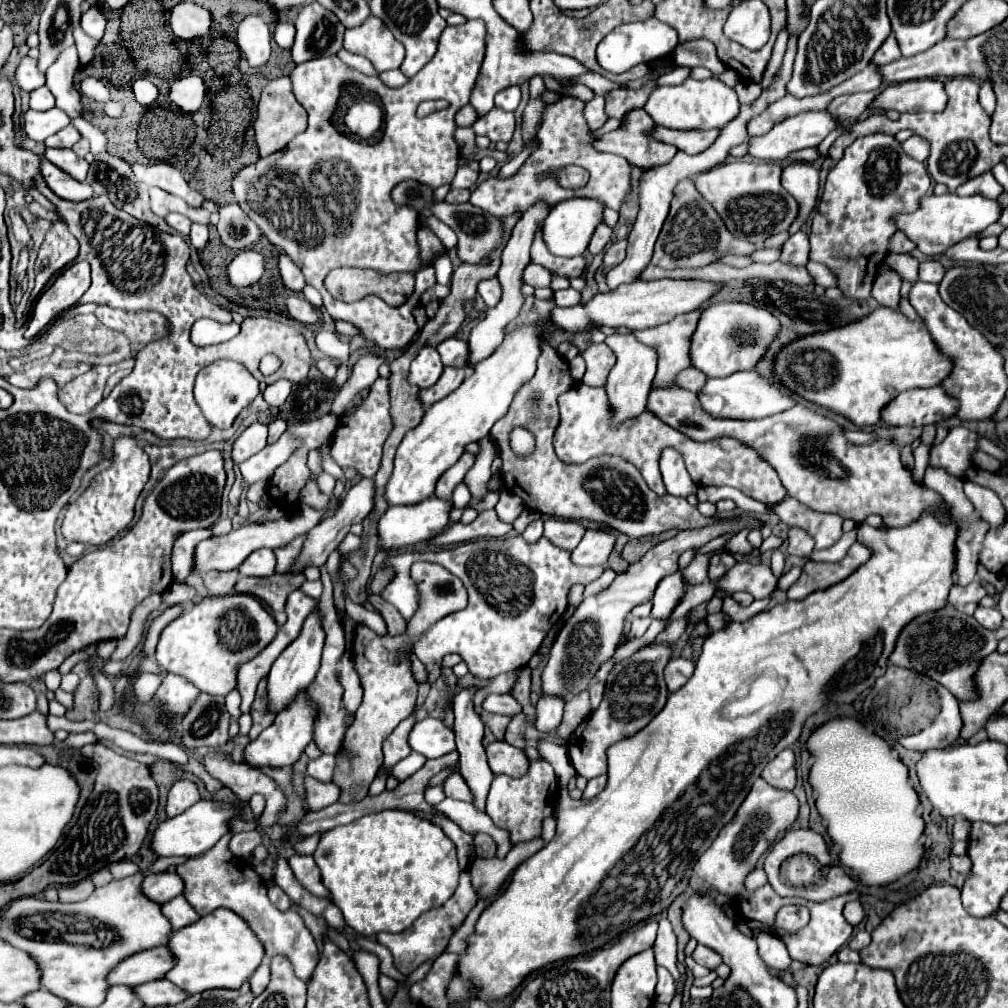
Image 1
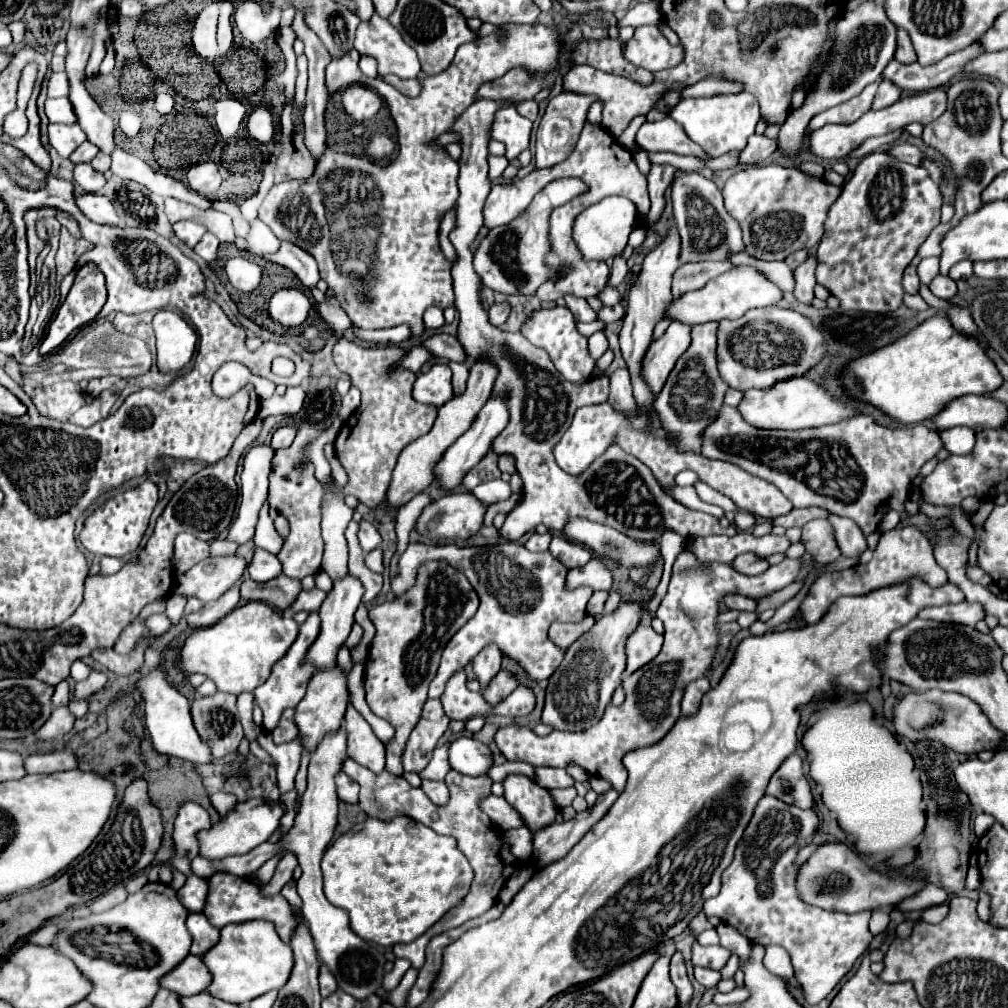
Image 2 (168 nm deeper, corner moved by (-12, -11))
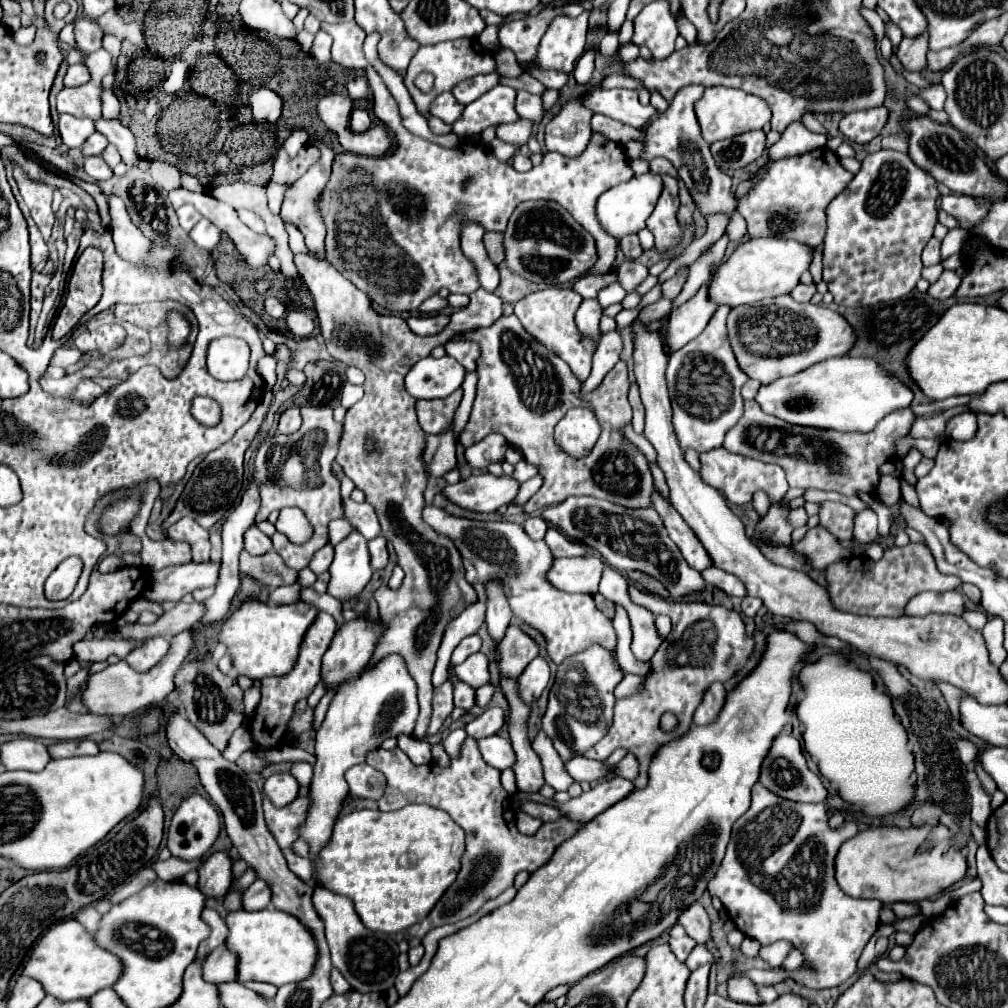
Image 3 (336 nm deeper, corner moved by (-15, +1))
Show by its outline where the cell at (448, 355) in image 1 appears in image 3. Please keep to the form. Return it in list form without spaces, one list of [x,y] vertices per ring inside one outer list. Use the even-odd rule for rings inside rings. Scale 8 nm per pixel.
[[[416,316],[416,318],[408,318],[408,326],[412,332],[420,334],[420,336],[434,336],[440,334],[446,326],[448,326],[450,318],[448,316]]]

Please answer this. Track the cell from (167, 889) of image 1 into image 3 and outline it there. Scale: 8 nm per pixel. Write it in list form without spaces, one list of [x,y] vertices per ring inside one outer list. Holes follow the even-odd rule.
[[[214,852],[198,868],[200,892],[206,898],[222,898],[232,884],[232,860],[226,852]]]

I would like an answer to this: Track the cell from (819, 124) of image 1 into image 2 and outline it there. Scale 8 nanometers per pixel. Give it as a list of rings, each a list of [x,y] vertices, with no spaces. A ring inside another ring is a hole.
[[[941,88],[927,90],[921,94],[907,94],[901,100],[897,100],[893,106],[887,106],[883,110],[869,110],[853,124],[827,124],[827,126],[815,130],[811,134],[811,150],[815,156],[821,156],[821,158],[847,158],[857,146],[861,146],[871,136],[883,136],[883,134],[893,132],[911,122],[921,122],[921,120],[933,122],[935,118],[939,118],[945,112],[945,106],[947,106],[947,94]]]

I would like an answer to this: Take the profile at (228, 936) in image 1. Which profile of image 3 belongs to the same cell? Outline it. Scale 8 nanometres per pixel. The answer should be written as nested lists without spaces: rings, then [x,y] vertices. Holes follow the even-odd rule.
[[[274,908],[258,912],[238,910],[226,916],[226,926],[230,930],[226,948],[238,956],[238,982],[246,984],[252,980],[284,986],[288,982],[298,982],[312,972],[312,962],[316,958],[314,938],[298,918]]]

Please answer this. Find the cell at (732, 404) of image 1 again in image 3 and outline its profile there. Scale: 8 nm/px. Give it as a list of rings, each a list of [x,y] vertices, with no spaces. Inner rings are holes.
[[[840,356],[760,386],[756,402],[766,414],[790,424],[868,432],[884,414],[910,406],[912,392],[902,382],[888,376],[876,362],[872,362],[872,358]]]

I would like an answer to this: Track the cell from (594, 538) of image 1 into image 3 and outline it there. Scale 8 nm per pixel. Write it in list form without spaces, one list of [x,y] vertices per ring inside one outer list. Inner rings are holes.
[[[586,554],[582,558],[556,558],[552,570],[548,572],[548,582],[564,592],[582,592],[596,594],[598,582],[606,562],[594,554]]]

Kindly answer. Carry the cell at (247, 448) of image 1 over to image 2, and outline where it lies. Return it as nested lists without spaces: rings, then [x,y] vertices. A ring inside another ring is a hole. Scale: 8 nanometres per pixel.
[[[267,444],[253,446],[247,452],[241,472],[241,506],[237,520],[227,532],[229,542],[241,546],[253,538],[259,510],[267,500],[267,476],[271,472],[273,454],[273,448]]]

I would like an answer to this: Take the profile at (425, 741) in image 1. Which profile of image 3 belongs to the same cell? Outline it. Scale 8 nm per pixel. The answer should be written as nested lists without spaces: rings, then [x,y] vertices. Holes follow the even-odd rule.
[[[498,734],[480,738],[478,740],[478,750],[480,750],[484,762],[498,768],[498,770],[510,768],[512,762],[514,762],[514,750],[510,746],[510,740],[502,738]]]

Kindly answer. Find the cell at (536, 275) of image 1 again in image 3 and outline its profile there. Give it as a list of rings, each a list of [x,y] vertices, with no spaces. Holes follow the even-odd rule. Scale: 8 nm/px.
[[[596,298],[582,300],[582,304],[576,312],[576,324],[578,324],[580,332],[586,336],[592,336],[592,338],[600,338],[600,330],[598,330],[600,318],[602,318],[602,306],[598,304],[598,300]]]

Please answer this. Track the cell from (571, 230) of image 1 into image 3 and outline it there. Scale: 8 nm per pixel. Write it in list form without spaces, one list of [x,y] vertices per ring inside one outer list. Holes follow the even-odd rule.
[[[644,174],[644,176],[636,176],[632,178],[632,182],[624,182],[618,184],[610,190],[606,190],[598,202],[596,202],[596,220],[600,222],[600,226],[604,228],[606,234],[614,236],[616,240],[628,236],[628,234],[636,234],[638,230],[642,230],[646,226],[646,218],[652,214],[656,200],[660,196],[662,190],[662,182],[658,174]]]

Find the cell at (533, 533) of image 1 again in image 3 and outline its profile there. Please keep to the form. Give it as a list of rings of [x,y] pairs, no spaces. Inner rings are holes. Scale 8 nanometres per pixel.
[[[530,516],[522,526],[524,526],[526,534],[528,534],[532,540],[542,540],[544,534],[546,534],[546,530],[548,530],[548,524],[546,524],[542,518],[534,518],[534,516]]]

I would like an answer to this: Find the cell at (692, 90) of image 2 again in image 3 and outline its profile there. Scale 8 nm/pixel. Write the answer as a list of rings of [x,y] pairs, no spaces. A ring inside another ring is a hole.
[[[690,84],[690,86],[684,86],[676,92],[668,110],[662,112],[656,118],[656,122],[652,122],[652,126],[648,126],[646,146],[644,146],[642,158],[646,158],[646,160],[652,160],[656,156],[668,158],[674,164],[674,168],[678,170],[678,176],[684,180],[696,208],[700,210],[700,214],[704,218],[708,218],[712,214],[718,214],[718,212],[732,218],[738,202],[736,202],[736,196],[730,190],[730,184],[732,184],[730,176],[724,174],[716,166],[708,144],[700,136],[700,126],[698,126],[696,116],[694,116],[694,102],[702,96],[702,90],[704,90],[704,86]]]

